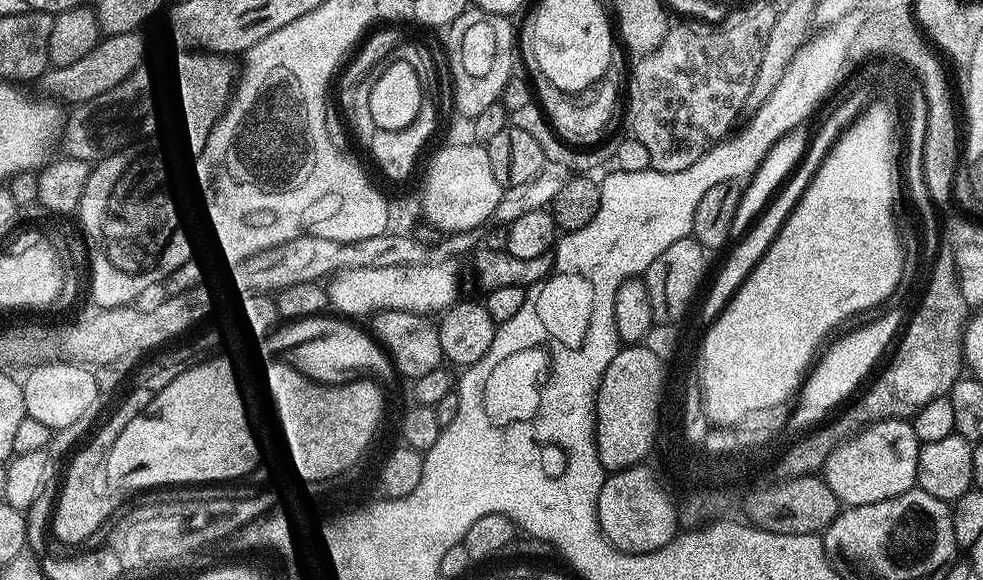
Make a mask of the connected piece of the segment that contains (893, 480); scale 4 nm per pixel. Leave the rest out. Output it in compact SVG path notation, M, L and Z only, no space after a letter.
M907 419L880 420L839 444L824 459L822 479L844 506L873 504L917 487L916 471L922 445Z

